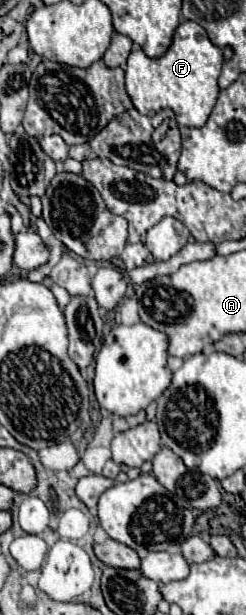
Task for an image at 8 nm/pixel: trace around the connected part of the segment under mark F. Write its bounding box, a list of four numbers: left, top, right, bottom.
[125,21,223,127]

